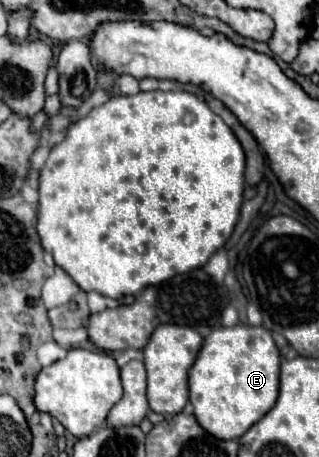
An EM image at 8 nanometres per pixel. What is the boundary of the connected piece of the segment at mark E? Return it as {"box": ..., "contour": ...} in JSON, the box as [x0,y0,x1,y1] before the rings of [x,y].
{"box":[188,323,280,439],"contour":[[[242,323],[212,329],[188,373],[188,393],[196,421],[216,439],[238,439],[276,403],[278,373],[280,353],[268,329]]]}

